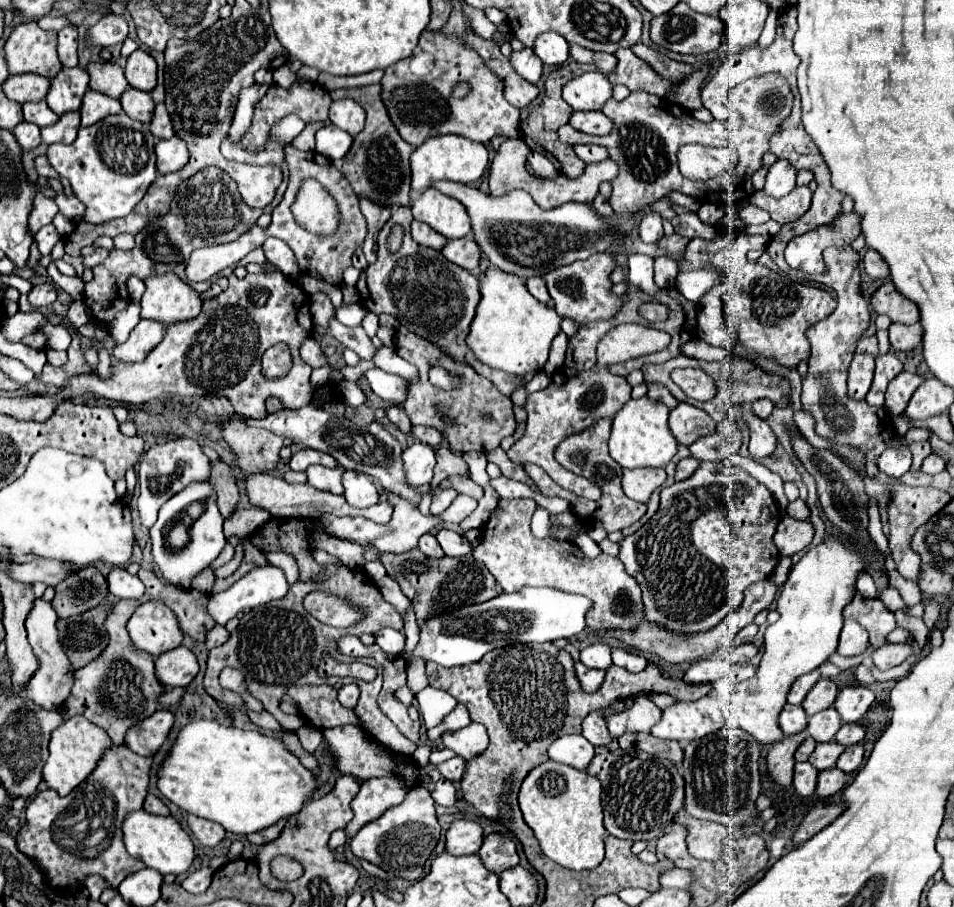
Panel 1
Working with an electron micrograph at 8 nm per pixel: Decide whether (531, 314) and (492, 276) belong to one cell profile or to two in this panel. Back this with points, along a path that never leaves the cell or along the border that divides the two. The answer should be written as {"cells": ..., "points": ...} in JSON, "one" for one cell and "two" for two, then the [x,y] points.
{"cells":"one","points":[[510,297]]}

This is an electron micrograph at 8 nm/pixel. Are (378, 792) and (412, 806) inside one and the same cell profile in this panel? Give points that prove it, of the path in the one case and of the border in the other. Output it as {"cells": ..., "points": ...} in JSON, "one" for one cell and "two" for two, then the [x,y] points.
{"cells":"two","points":[[351,839],[367,823],[379,819],[387,809],[402,803],[410,788]]}

